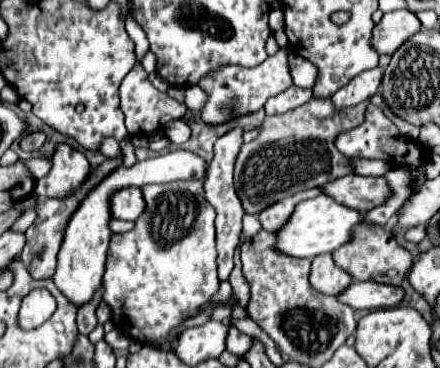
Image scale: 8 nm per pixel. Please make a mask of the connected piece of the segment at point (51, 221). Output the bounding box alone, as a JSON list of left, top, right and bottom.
[21,158,121,278]

